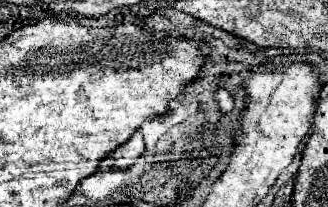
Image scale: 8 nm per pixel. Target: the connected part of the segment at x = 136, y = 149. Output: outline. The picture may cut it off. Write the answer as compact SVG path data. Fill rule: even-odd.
M138 130L138 134L134 134L134 138L130 138L130 142L122 144L120 150L114 150L114 154L110 154L110 158L102 160L100 170L126 170L130 166L134 166L138 162L138 158L144 154L144 138L142 132Z

